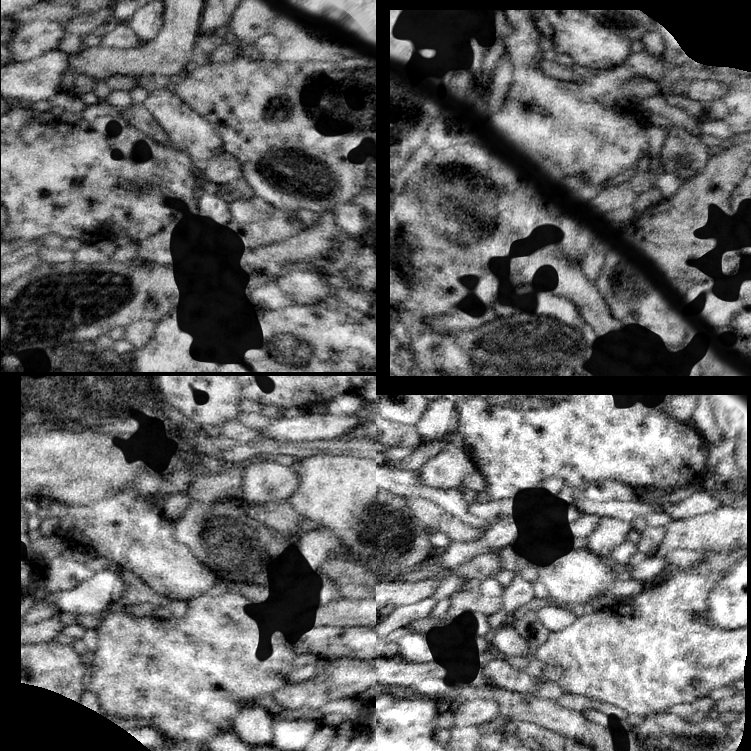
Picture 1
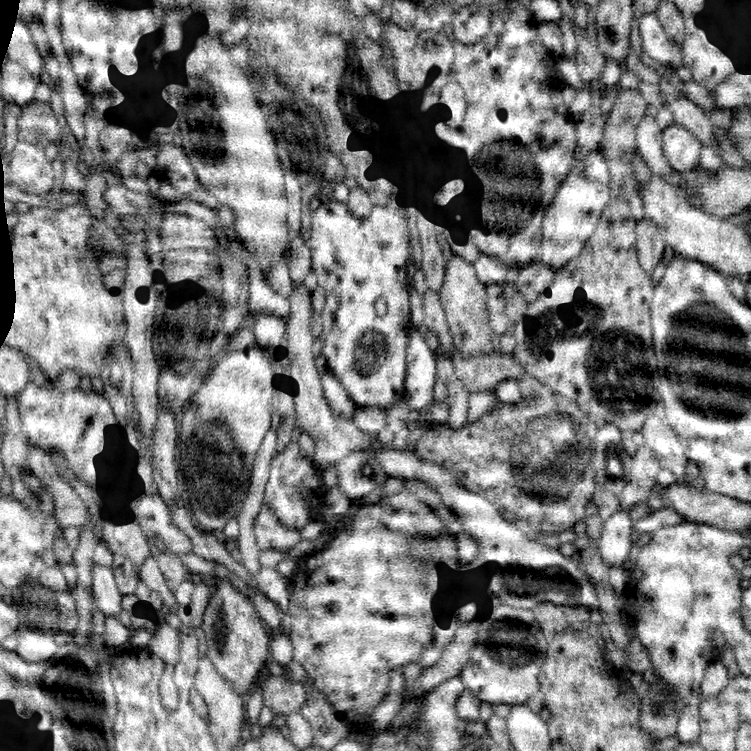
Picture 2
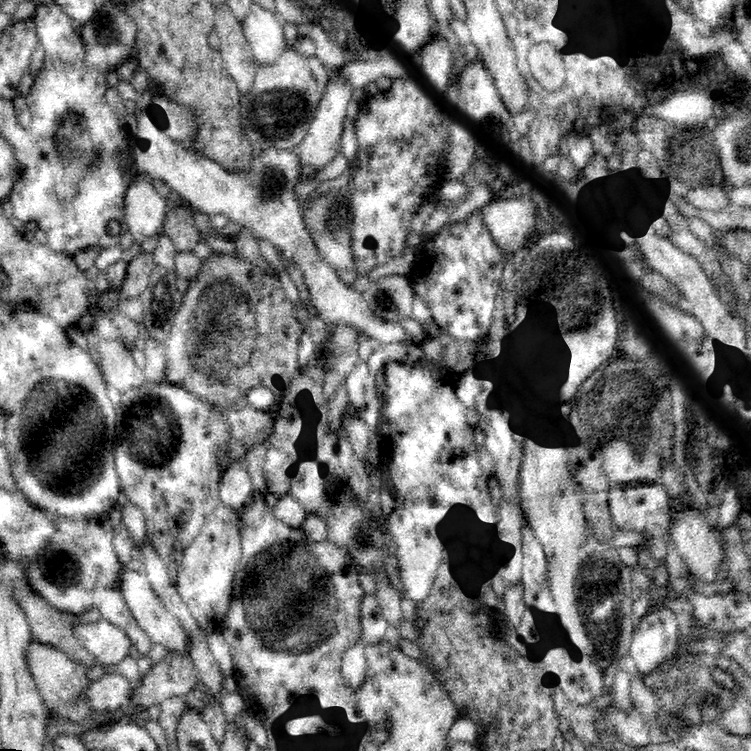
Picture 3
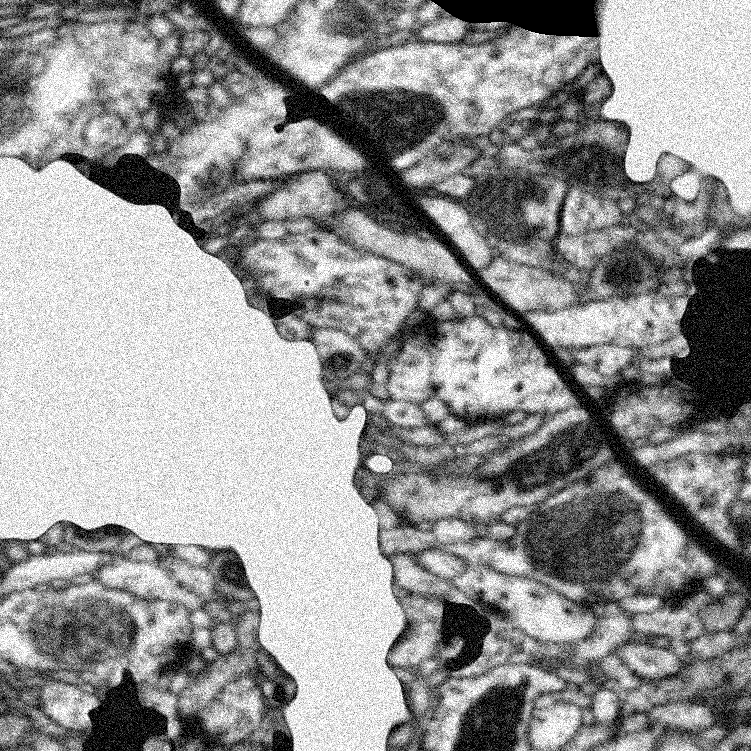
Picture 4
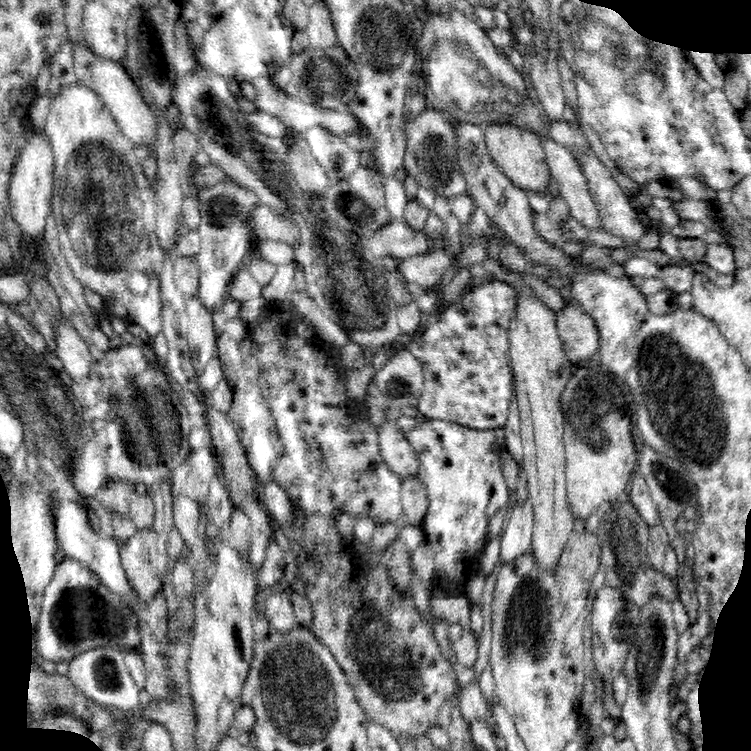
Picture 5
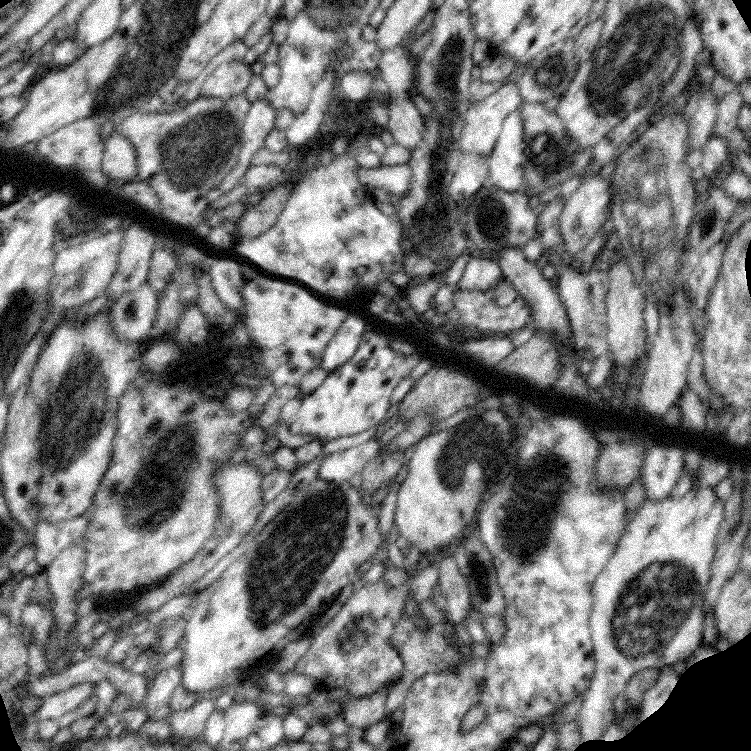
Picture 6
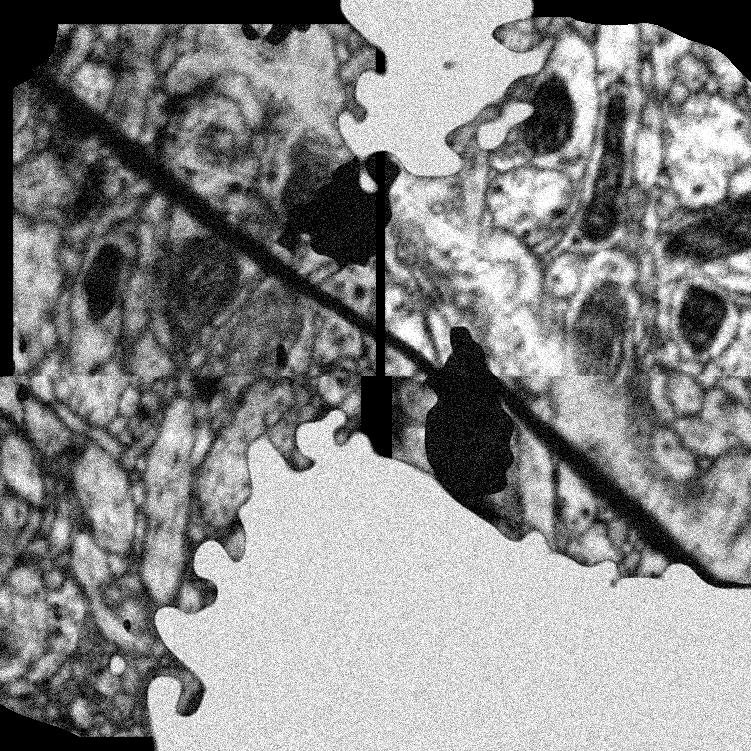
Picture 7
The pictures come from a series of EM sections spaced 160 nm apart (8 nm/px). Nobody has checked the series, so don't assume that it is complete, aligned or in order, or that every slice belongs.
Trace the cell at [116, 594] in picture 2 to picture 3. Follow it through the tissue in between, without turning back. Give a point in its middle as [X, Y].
[681, 269]

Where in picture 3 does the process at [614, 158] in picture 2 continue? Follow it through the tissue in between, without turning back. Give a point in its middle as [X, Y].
[175, 675]

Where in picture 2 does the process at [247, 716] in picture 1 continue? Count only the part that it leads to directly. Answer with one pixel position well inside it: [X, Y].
[9, 372]

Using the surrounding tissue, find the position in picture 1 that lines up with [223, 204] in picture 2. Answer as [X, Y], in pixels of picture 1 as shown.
[133, 499]

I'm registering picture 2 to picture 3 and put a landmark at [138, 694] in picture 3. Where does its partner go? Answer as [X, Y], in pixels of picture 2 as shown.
[667, 100]

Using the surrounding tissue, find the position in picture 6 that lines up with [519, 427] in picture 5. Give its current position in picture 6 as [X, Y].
[417, 392]

